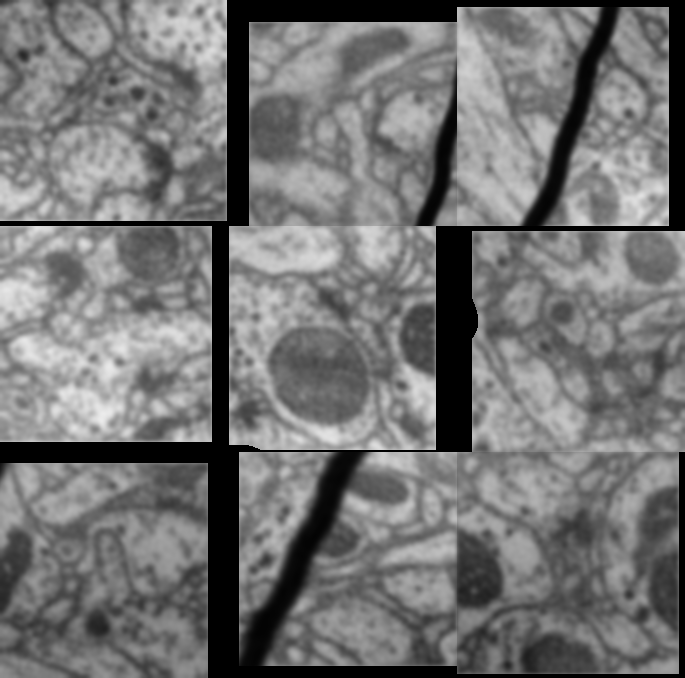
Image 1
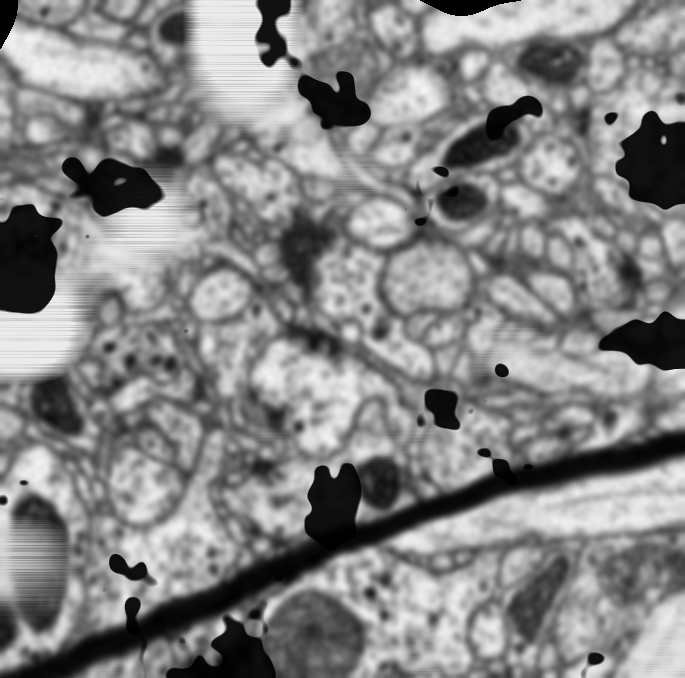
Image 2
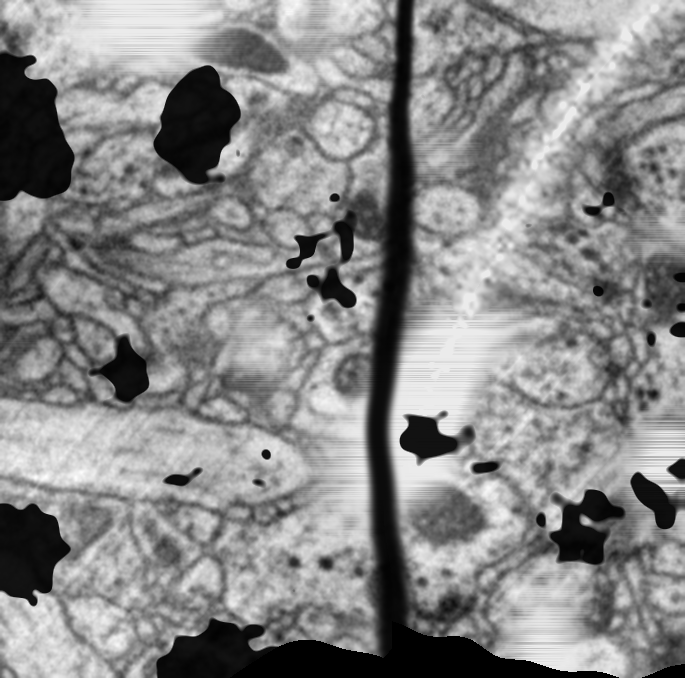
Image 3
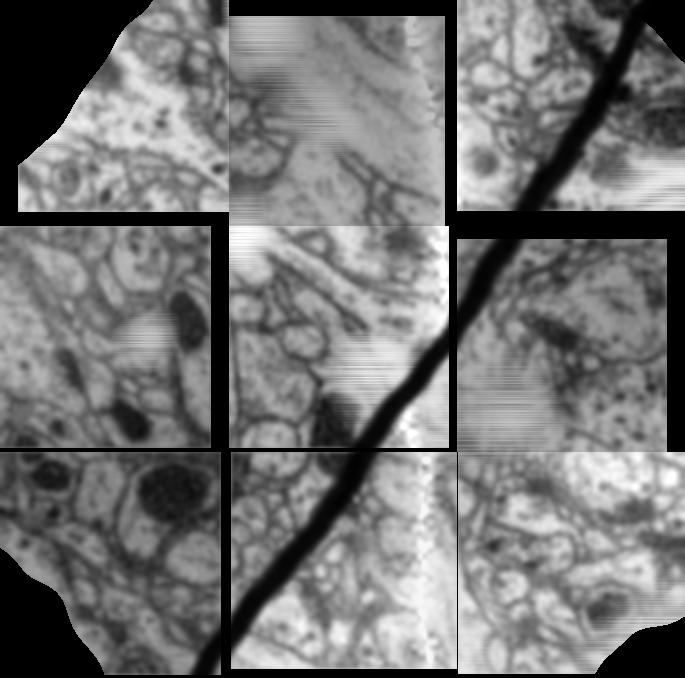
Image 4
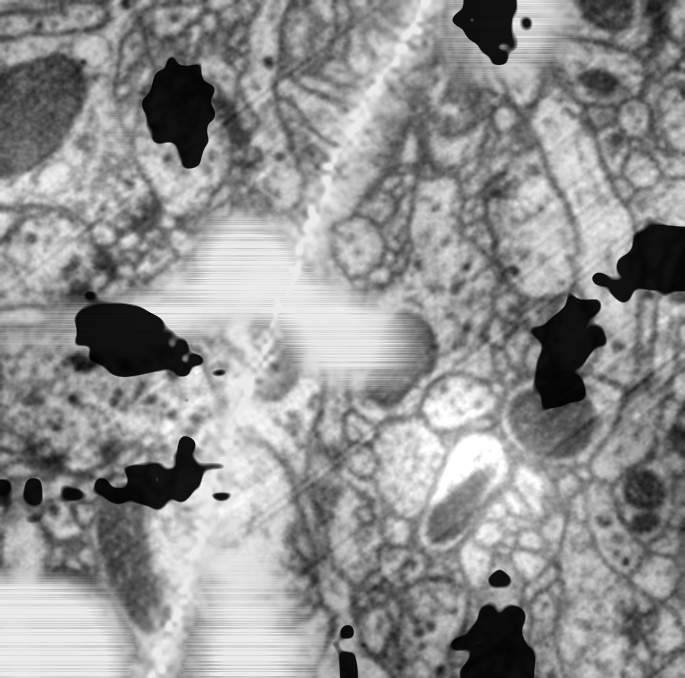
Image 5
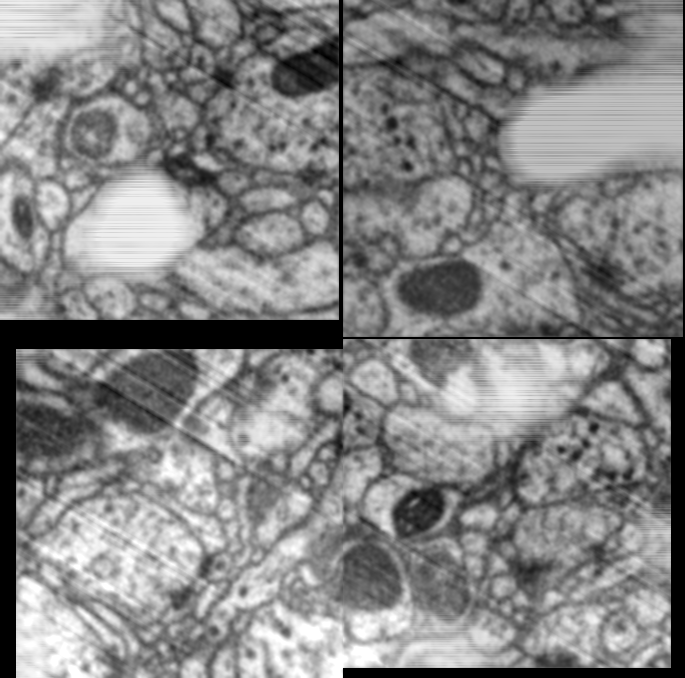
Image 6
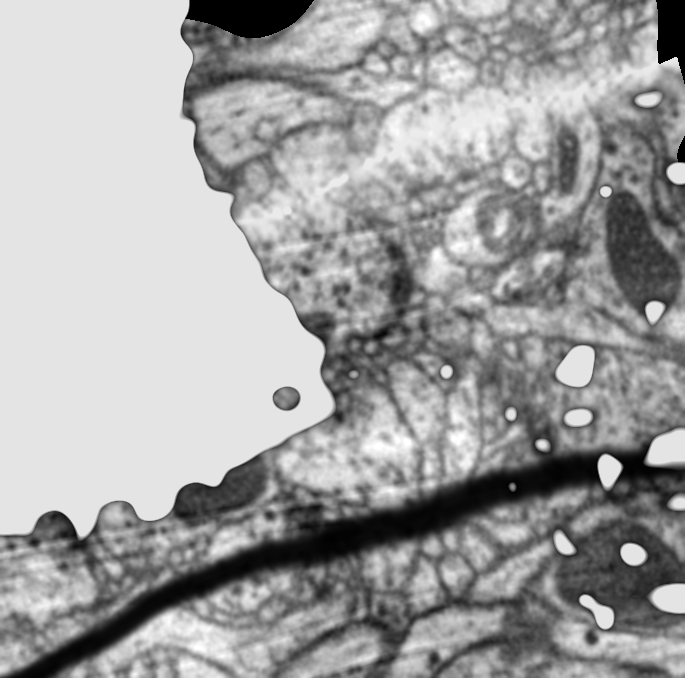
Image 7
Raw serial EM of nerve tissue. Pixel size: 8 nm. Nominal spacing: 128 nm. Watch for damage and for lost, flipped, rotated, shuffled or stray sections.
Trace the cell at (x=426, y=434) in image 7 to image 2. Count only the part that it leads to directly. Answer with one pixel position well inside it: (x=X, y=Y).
(x=221, y=294)

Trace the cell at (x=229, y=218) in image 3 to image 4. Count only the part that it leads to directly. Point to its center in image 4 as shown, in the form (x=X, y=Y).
(x=250, y=310)

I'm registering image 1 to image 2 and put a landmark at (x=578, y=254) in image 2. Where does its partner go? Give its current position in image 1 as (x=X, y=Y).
(x=257, y=577)

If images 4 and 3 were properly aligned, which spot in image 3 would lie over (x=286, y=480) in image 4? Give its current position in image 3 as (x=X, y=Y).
(x=364, y=112)

